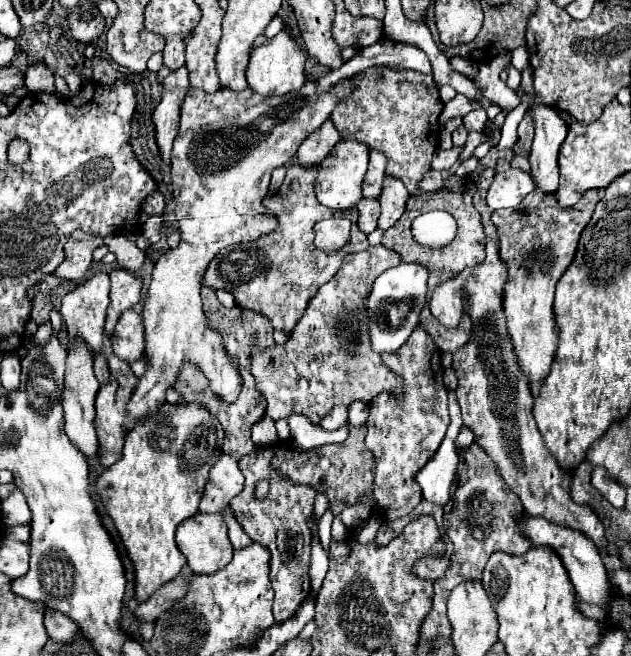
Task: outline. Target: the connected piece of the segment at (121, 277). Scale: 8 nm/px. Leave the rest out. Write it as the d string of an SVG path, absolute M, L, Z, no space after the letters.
M114 268L110 272L112 288L110 288L110 306L106 314L106 336L112 336L114 326L120 318L120 314L128 308L134 308L134 304L142 298L142 278L126 268Z

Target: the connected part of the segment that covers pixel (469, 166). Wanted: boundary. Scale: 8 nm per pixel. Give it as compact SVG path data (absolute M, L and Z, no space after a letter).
M468 158L468 160L462 160L462 162L458 164L458 168L456 168L456 176L464 178L464 176L472 174L478 166L480 166L480 164L478 164L478 158Z

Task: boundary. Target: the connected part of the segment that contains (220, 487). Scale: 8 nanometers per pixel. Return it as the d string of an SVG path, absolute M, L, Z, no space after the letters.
M220 454L218 462L210 470L204 494L200 498L200 512L222 512L228 508L228 502L242 490L244 476L238 468L238 460L232 456Z

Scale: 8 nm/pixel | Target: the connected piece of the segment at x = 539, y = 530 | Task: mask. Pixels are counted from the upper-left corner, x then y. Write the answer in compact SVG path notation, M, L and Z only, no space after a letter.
M526 514L518 516L518 528L522 528L522 534L530 540L532 546L550 546L560 556L562 564L566 566L568 578L582 600L586 600L590 604L600 604L600 606L606 604L606 600L612 592L612 586L610 586L610 580L606 574L606 568L602 564L600 552L588 536L582 536L582 532L574 532L572 528L558 528L558 524L552 524L542 518L526 516Z

